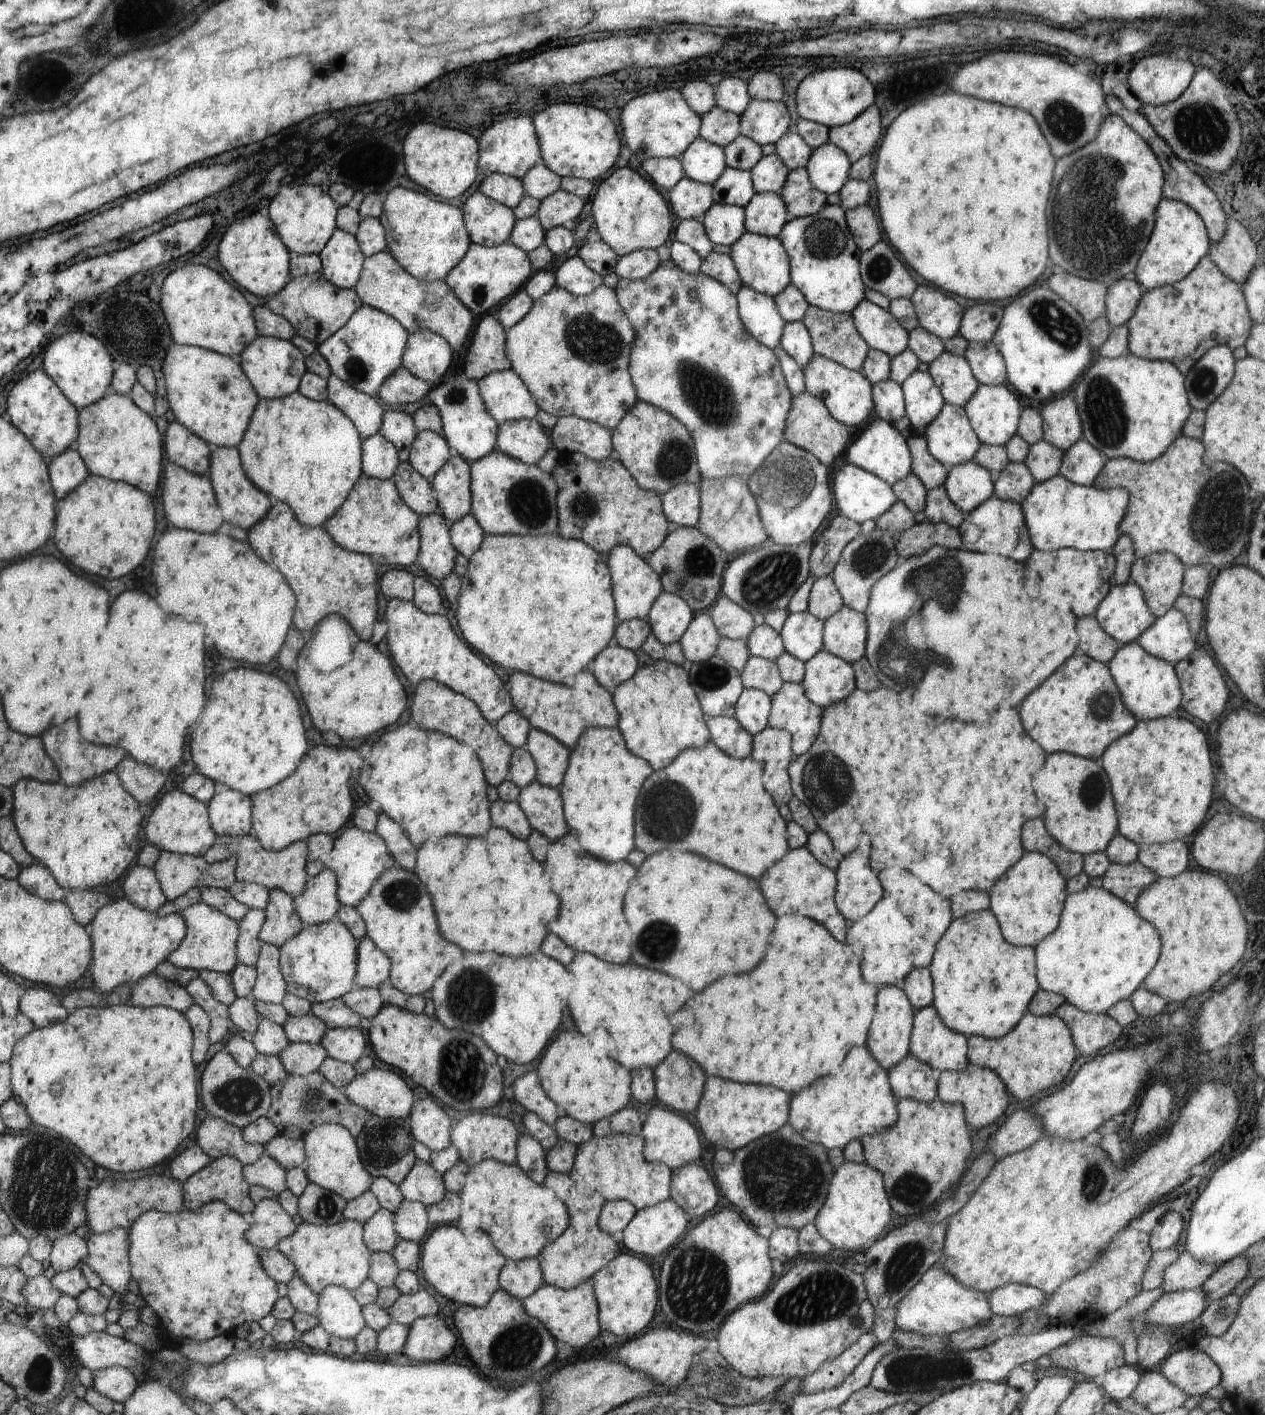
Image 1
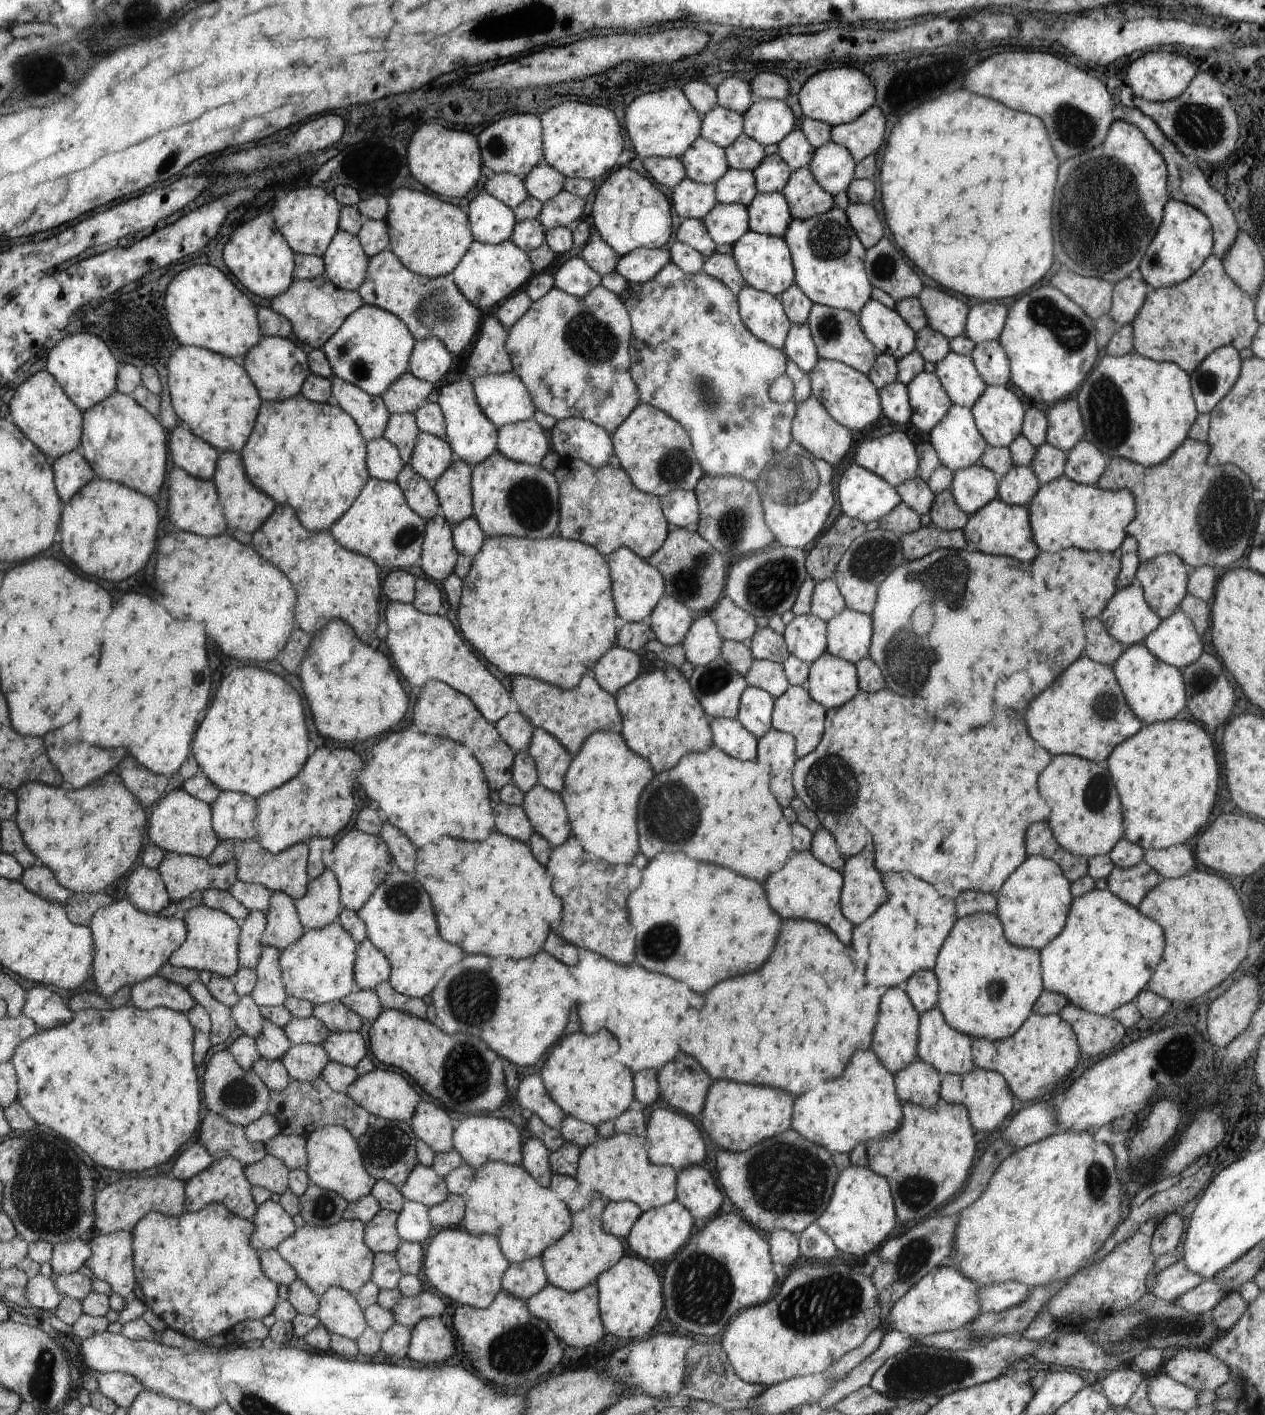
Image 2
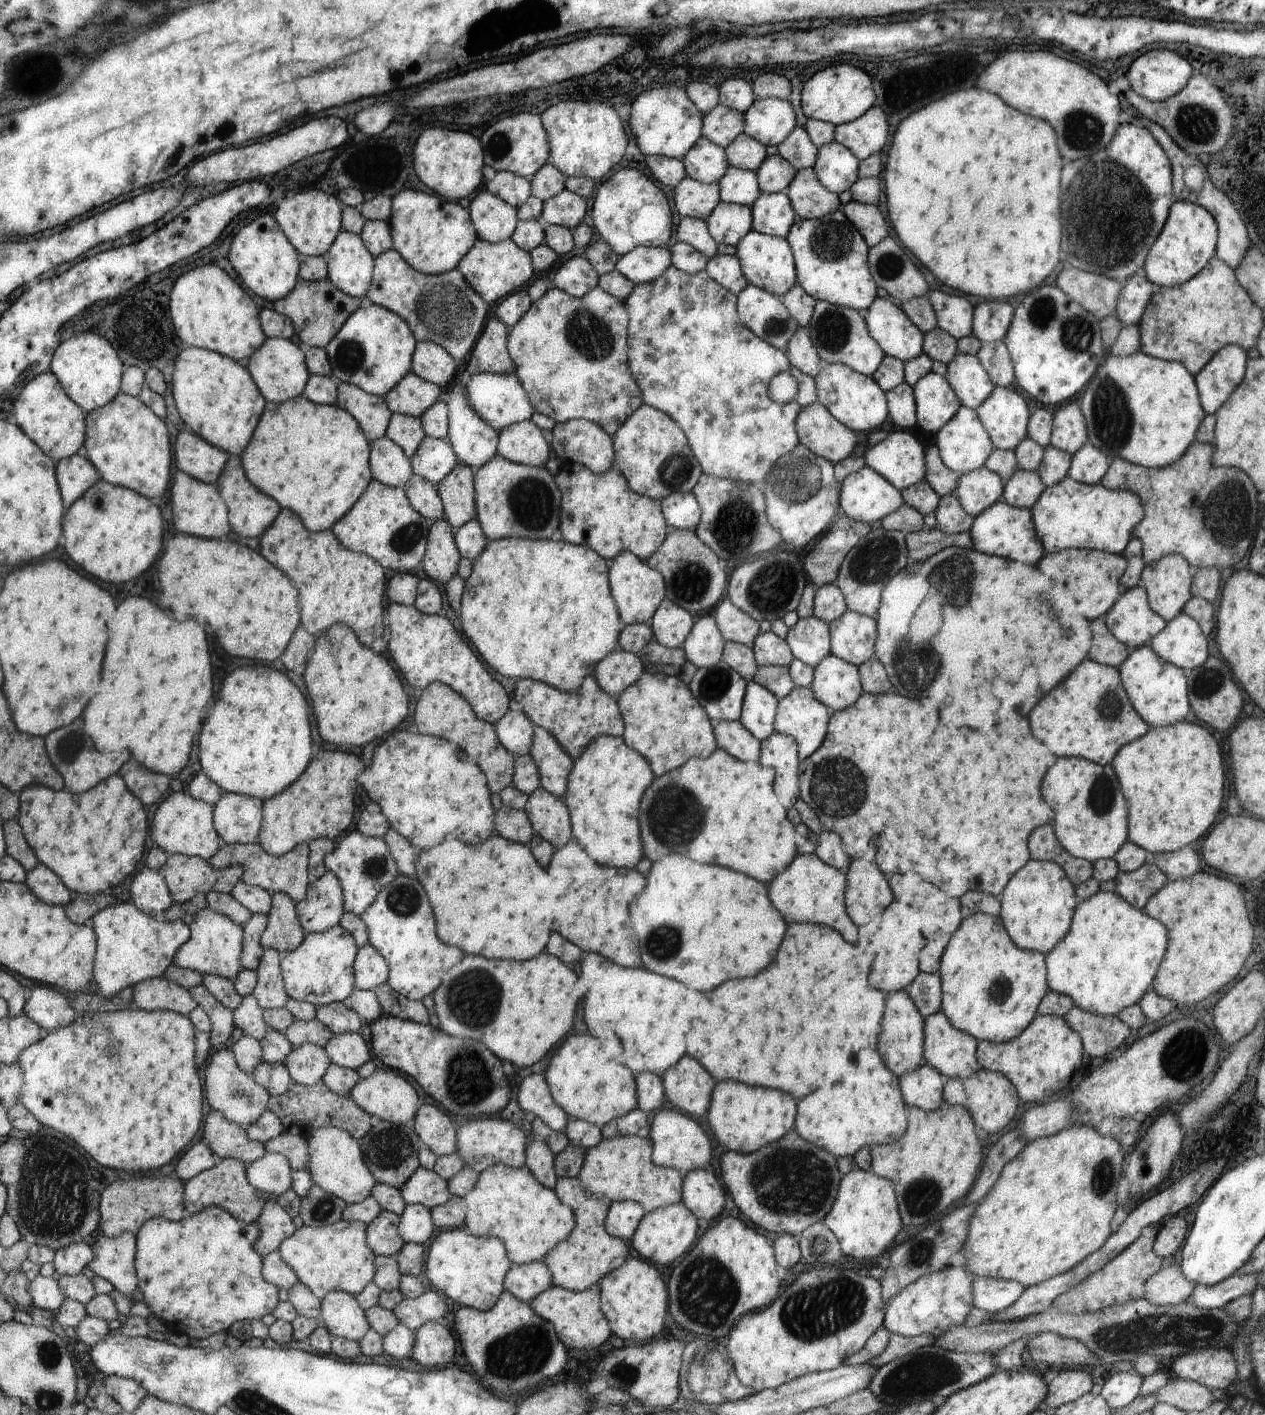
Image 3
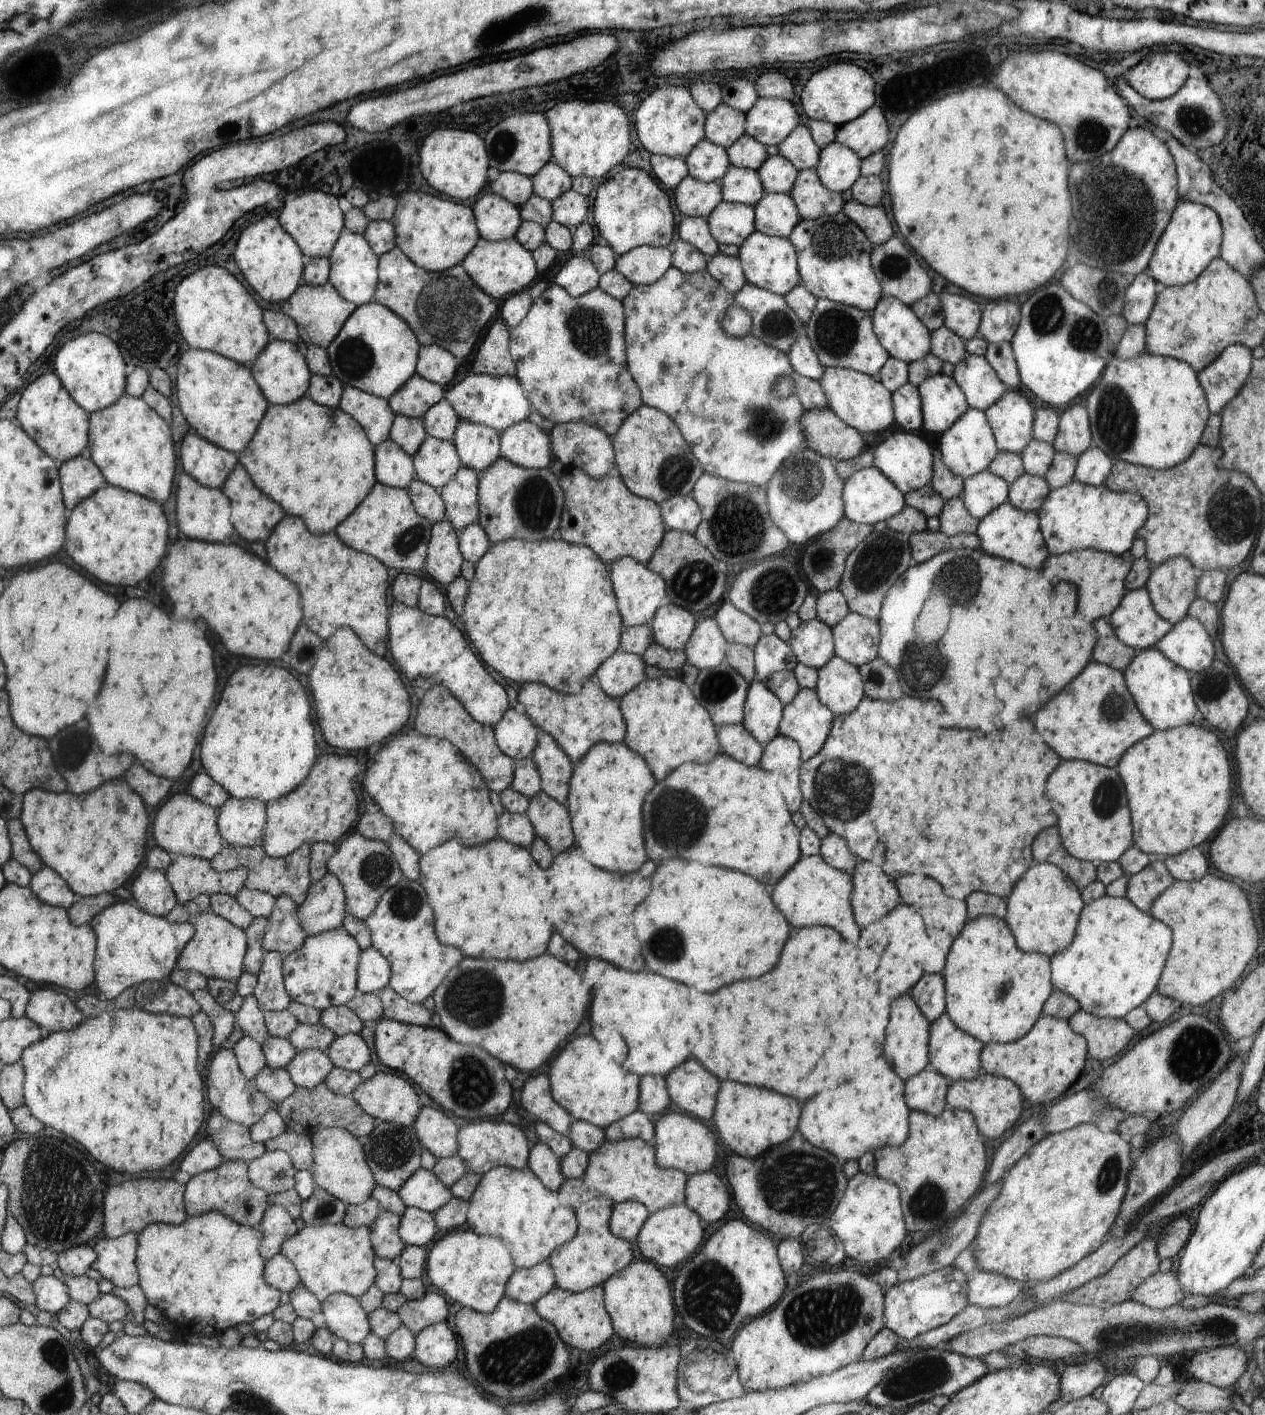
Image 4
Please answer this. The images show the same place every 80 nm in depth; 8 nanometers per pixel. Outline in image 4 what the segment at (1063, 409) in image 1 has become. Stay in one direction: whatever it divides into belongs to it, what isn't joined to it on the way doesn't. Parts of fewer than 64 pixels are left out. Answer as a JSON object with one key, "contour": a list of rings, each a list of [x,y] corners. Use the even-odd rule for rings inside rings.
{"contour":[[[1084,404],[1073,405],[1060,414],[1053,447],[1078,457],[1093,444],[1091,420]]]}

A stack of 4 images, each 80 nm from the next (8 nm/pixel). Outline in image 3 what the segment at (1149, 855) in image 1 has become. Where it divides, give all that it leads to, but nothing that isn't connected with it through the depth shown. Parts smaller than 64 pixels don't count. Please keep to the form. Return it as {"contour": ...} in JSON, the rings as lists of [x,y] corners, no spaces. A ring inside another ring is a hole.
{"contour":[[[1191,845],[1169,853],[1151,854],[1151,861],[1166,873],[1170,881],[1191,877],[1196,871],[1202,870],[1200,852]]]}

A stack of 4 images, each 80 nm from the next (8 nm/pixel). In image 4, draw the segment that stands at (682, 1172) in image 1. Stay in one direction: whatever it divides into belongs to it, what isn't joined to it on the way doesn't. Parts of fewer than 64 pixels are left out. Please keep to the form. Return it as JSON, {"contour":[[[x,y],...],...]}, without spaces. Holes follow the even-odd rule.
{"contour":[[[714,1172],[694,1173],[688,1176],[684,1203],[697,1211],[707,1224],[712,1224],[726,1216],[730,1192]]]}

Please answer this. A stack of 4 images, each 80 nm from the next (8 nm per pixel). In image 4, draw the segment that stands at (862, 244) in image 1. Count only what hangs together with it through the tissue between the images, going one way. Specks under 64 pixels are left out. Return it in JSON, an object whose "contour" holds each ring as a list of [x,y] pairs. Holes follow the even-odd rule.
{"contour":[[[851,199],[845,202],[845,206],[841,212],[849,219],[853,219],[865,231],[874,247],[884,244],[884,242],[894,236],[894,226],[892,226],[890,218],[886,216],[882,204],[878,206],[866,206]]]}

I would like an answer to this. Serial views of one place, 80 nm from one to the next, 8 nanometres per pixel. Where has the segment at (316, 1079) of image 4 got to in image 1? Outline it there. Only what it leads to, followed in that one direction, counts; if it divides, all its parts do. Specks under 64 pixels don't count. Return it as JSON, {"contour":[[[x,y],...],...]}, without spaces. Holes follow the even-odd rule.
{"contour":[[[289,1042],[277,1055],[288,1074],[304,1076],[320,1069],[328,1057],[328,1051],[321,1042]]]}

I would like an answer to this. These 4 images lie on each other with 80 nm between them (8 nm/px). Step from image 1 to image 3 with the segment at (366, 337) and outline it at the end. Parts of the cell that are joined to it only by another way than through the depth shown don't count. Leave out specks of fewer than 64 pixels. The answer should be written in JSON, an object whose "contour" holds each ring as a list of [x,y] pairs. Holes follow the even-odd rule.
{"contour":[[[364,302],[323,349],[328,355],[333,377],[338,382],[359,386],[367,393],[383,398],[412,372],[417,345],[412,328],[401,315],[376,303]]]}

